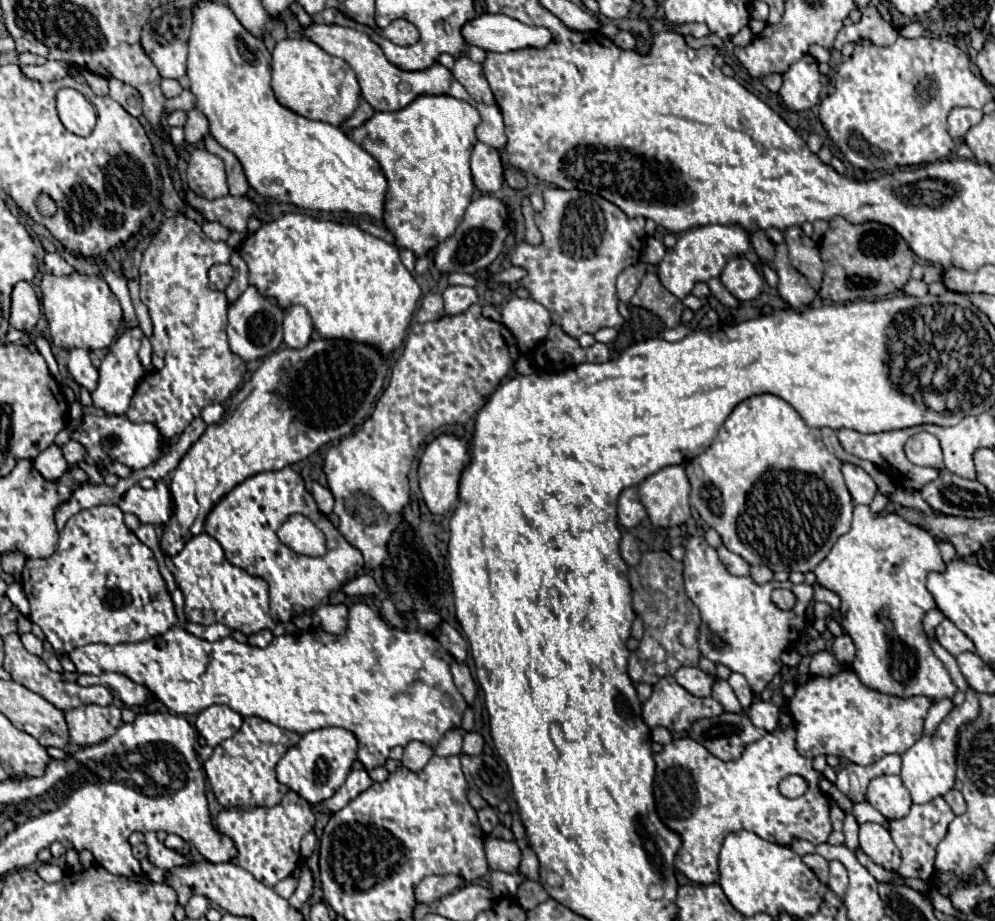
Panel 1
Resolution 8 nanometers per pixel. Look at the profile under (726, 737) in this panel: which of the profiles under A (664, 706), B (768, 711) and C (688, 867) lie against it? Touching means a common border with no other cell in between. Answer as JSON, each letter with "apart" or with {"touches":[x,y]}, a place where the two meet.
{"A":{"touches":[704,717]},"B":{"touches":[753,723]},"C":{"touches":[719,757]}}

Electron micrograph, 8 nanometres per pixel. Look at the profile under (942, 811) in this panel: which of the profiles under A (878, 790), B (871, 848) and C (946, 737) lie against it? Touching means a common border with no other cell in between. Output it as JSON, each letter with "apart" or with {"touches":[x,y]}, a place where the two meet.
{"A":{"touches":[901,817]},"B":{"touches":[896,847]},"C":{"touches":[927,801]}}

